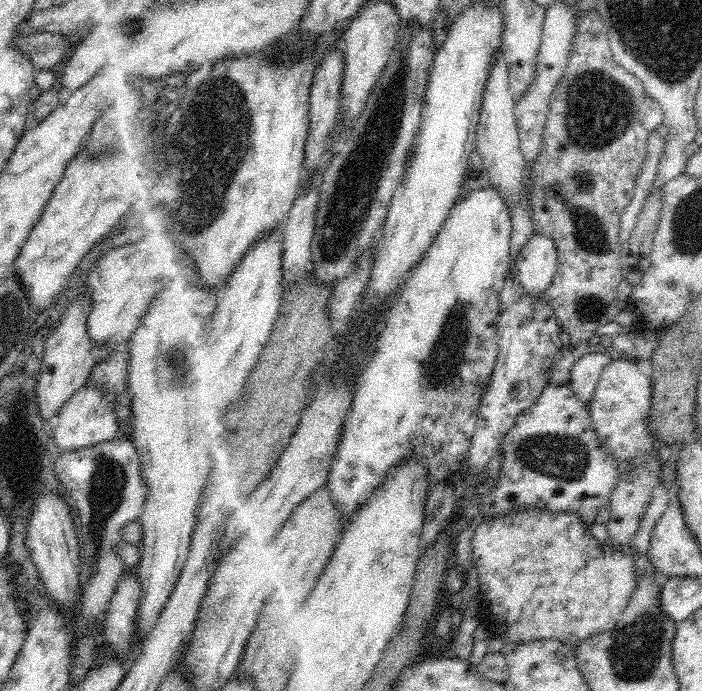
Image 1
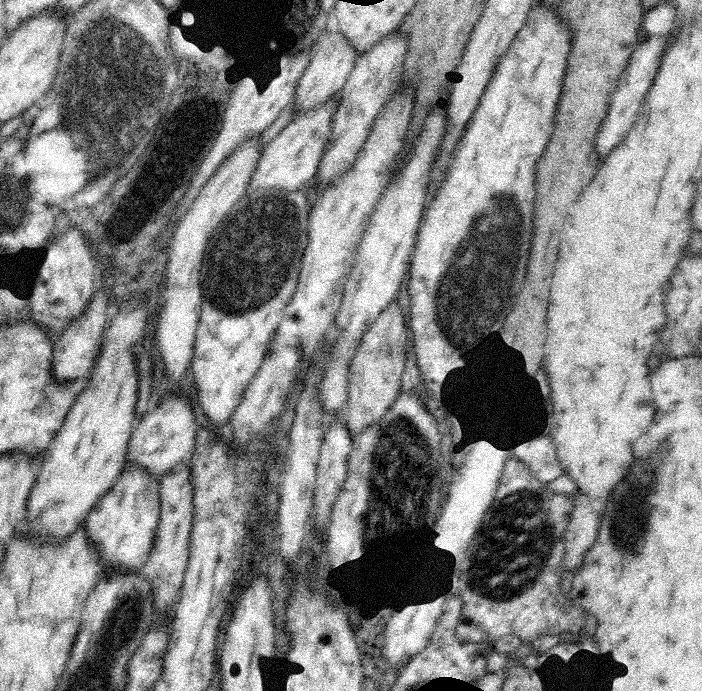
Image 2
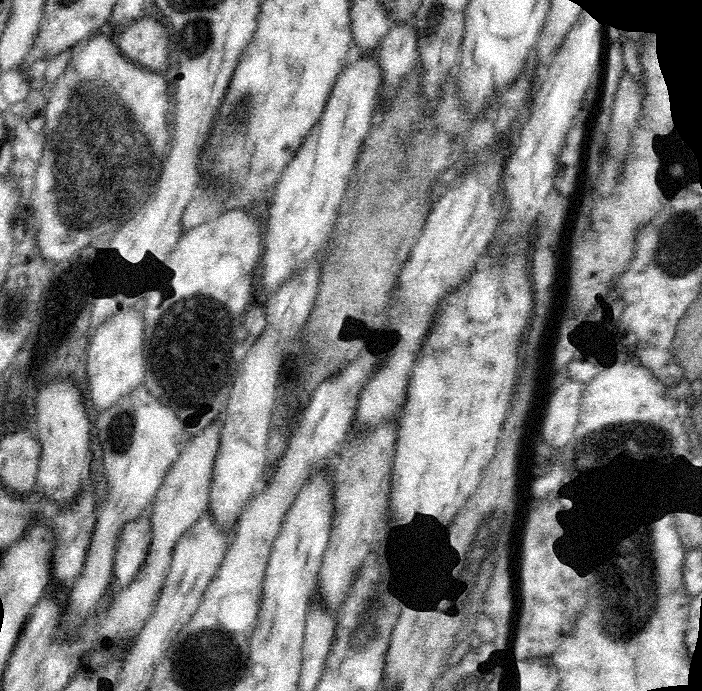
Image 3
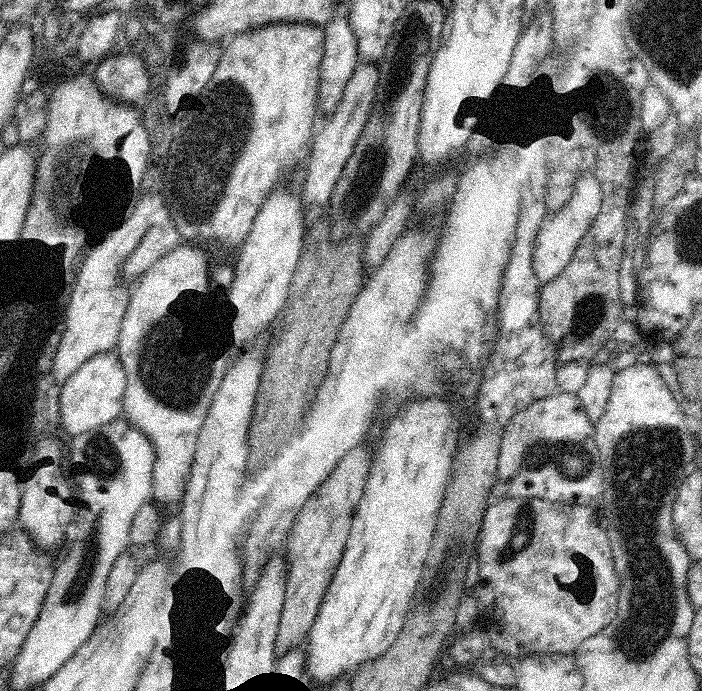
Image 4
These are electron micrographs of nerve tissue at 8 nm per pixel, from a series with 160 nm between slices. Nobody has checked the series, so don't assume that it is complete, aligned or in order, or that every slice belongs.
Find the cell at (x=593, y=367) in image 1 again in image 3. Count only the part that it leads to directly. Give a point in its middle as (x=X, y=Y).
(x=561, y=412)

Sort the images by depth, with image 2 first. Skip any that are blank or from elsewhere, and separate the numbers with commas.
2, 3, 4, 1

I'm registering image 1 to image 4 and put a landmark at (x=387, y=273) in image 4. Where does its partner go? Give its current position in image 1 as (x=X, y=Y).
(x=388, y=260)

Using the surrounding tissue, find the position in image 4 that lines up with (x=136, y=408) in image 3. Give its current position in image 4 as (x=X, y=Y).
(x=124, y=413)

